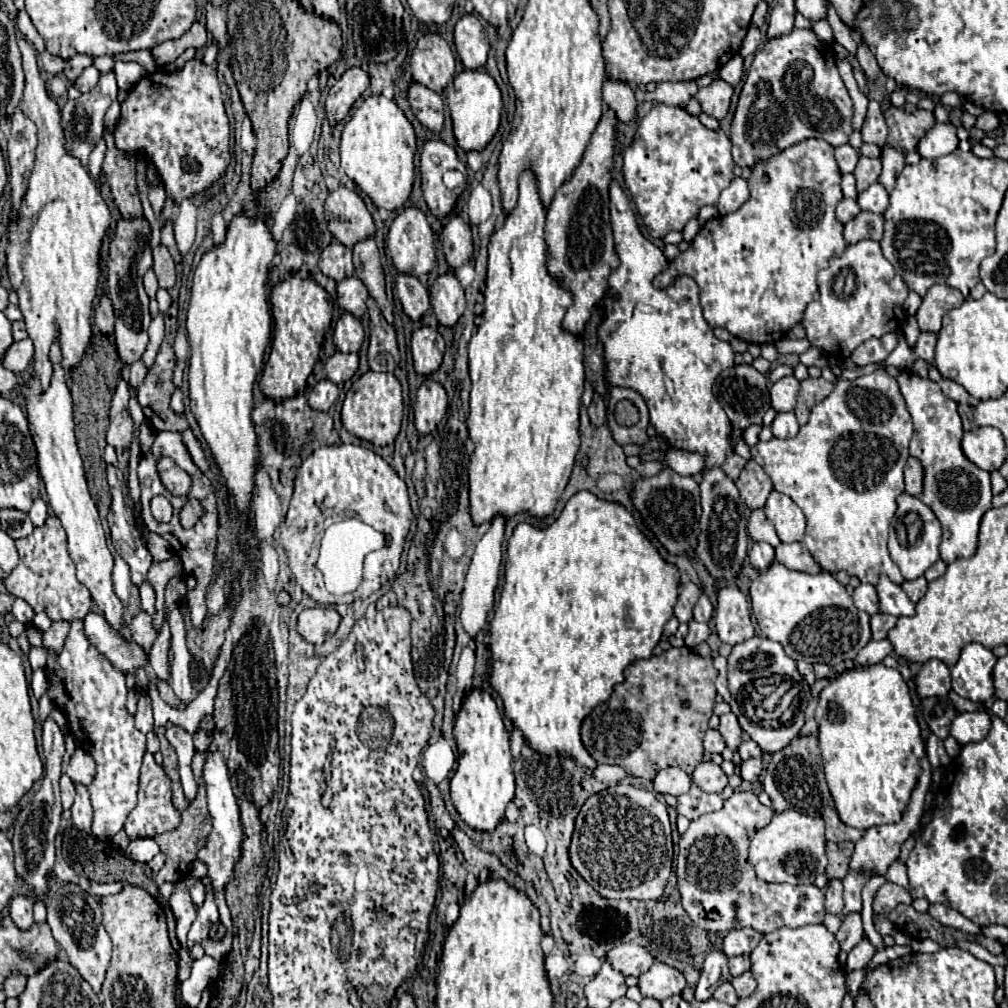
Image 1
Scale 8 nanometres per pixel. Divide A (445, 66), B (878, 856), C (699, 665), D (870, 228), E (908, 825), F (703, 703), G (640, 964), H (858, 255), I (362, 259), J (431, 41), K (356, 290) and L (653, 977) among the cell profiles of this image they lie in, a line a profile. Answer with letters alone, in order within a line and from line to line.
A J
B E
C F
D
G
H
I
K
L

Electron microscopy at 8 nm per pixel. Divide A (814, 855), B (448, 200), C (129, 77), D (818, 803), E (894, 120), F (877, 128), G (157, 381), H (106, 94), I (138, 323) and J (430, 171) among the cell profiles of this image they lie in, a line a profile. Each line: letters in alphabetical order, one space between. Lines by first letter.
A
B J
C
D
E
F
G
H
I

